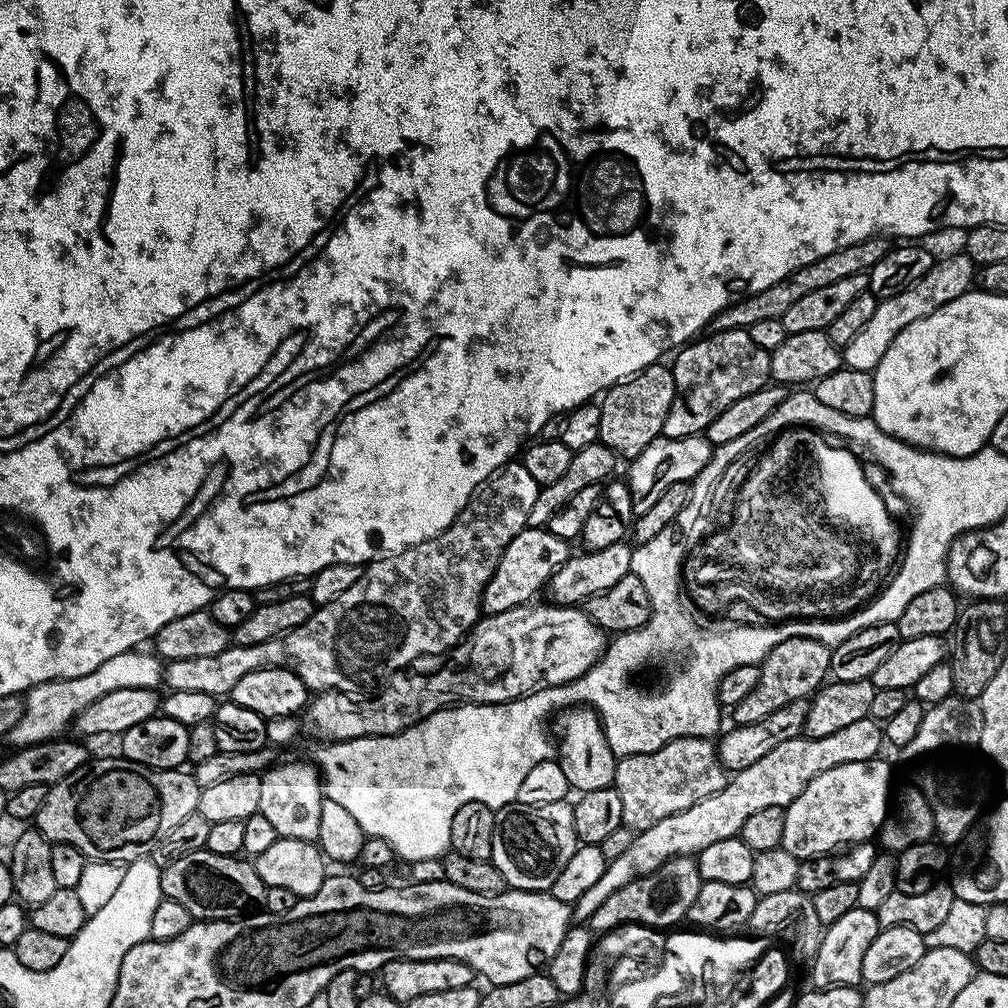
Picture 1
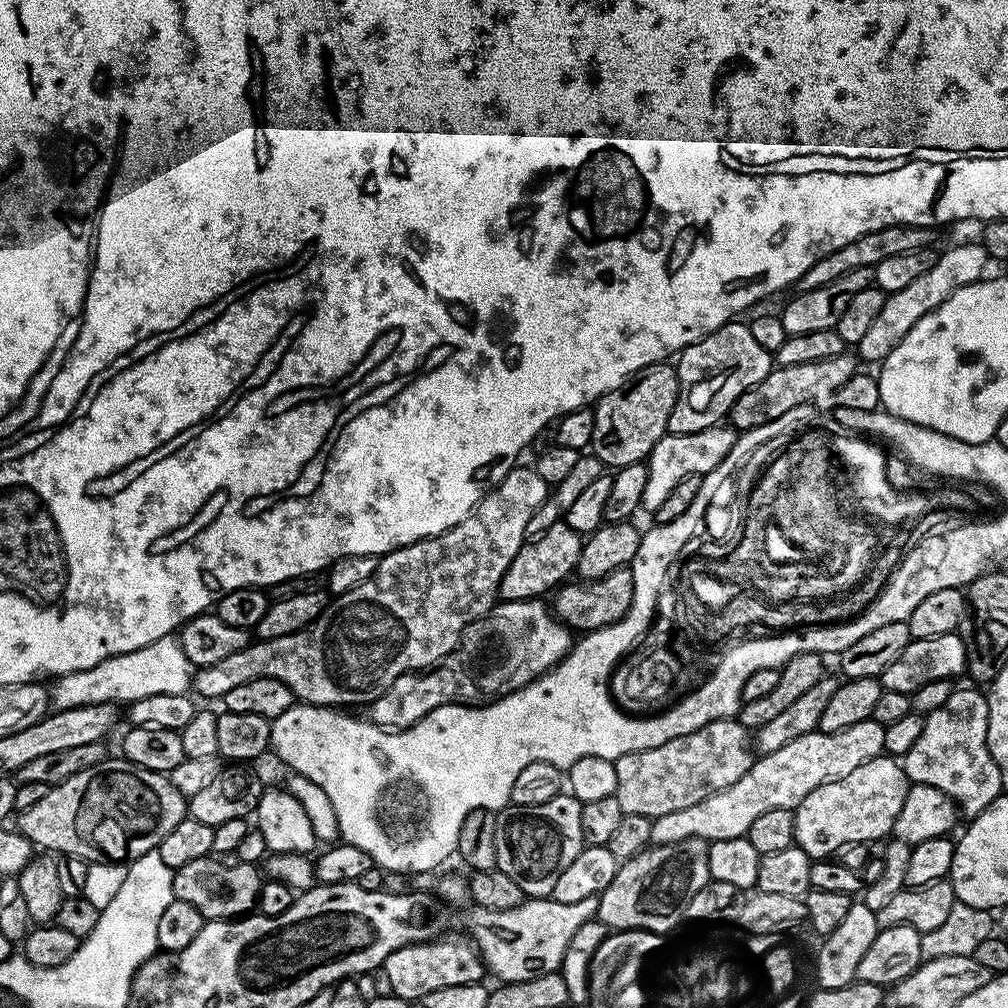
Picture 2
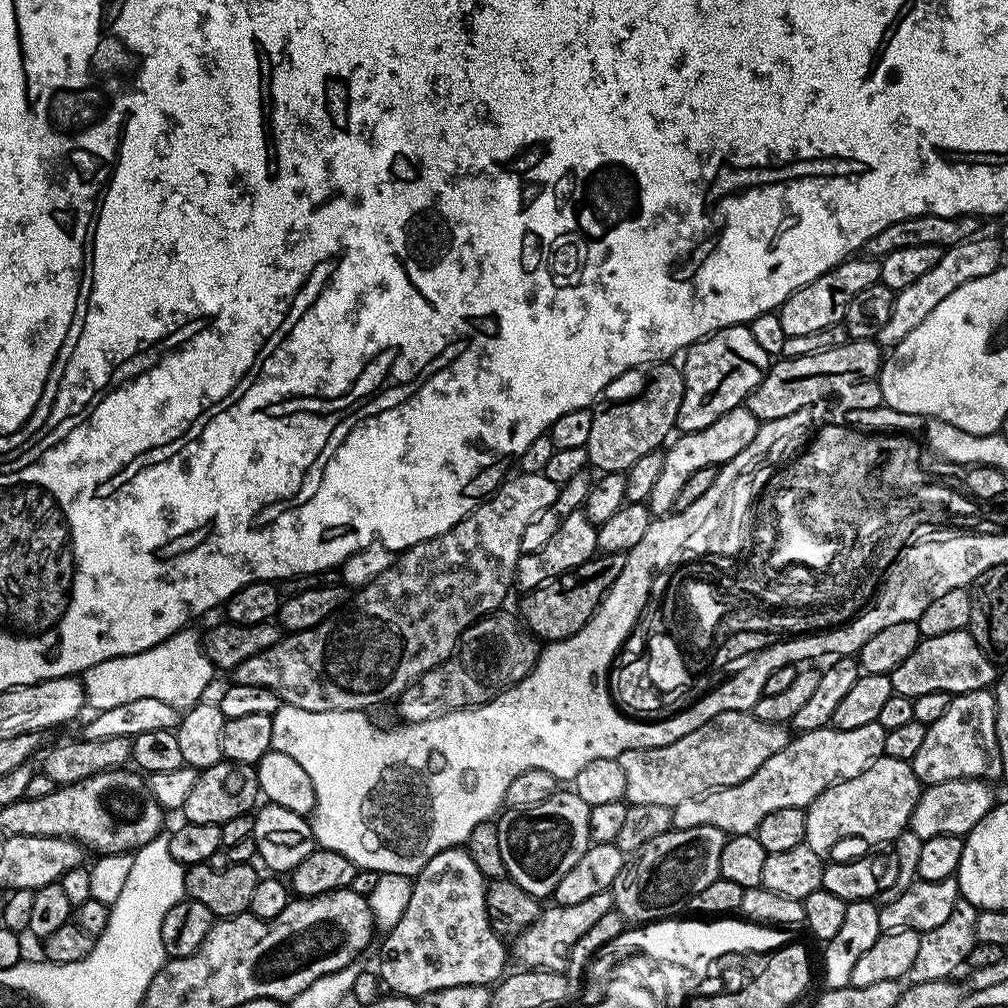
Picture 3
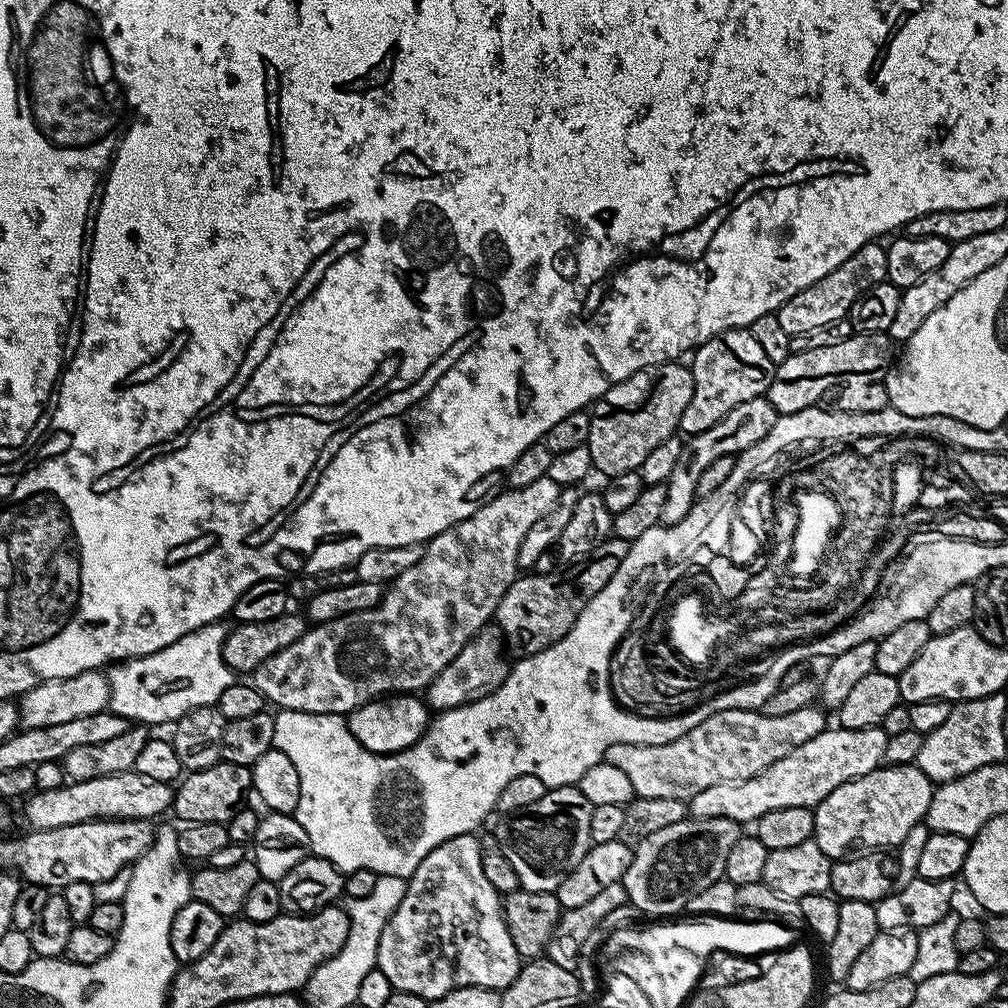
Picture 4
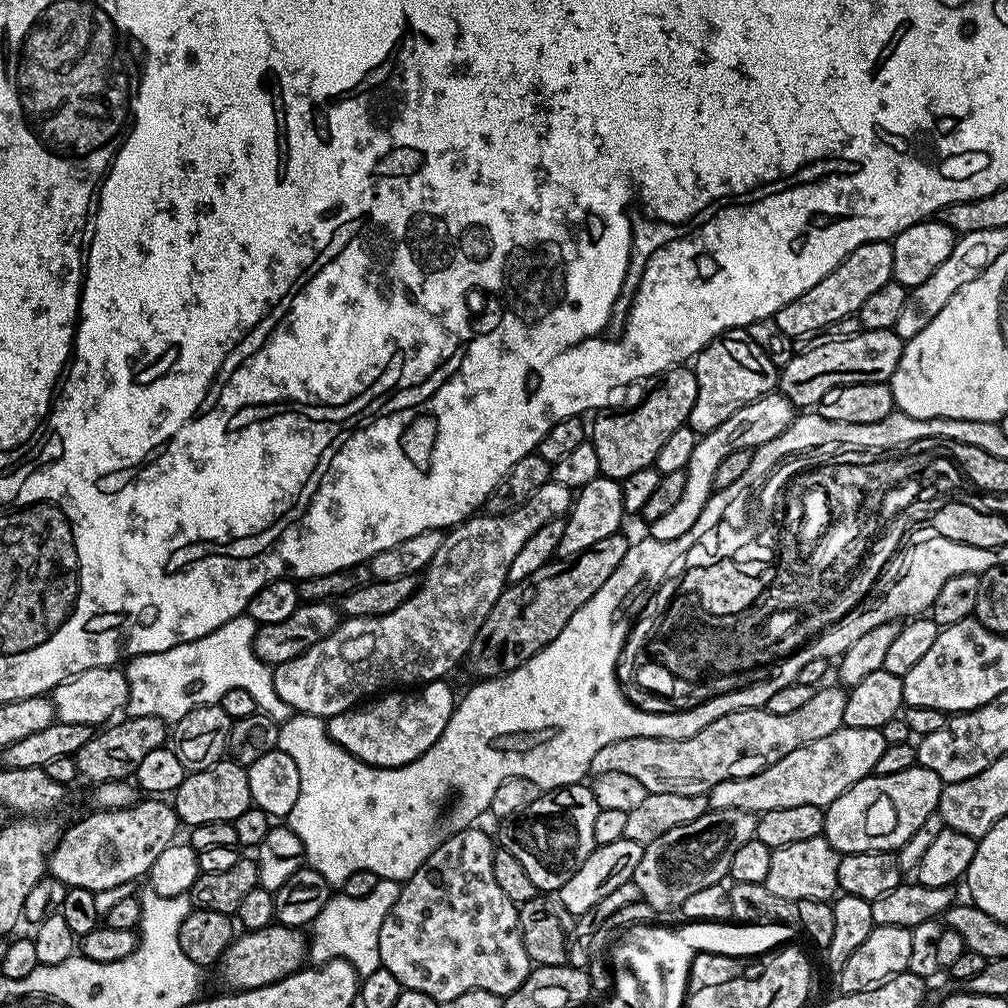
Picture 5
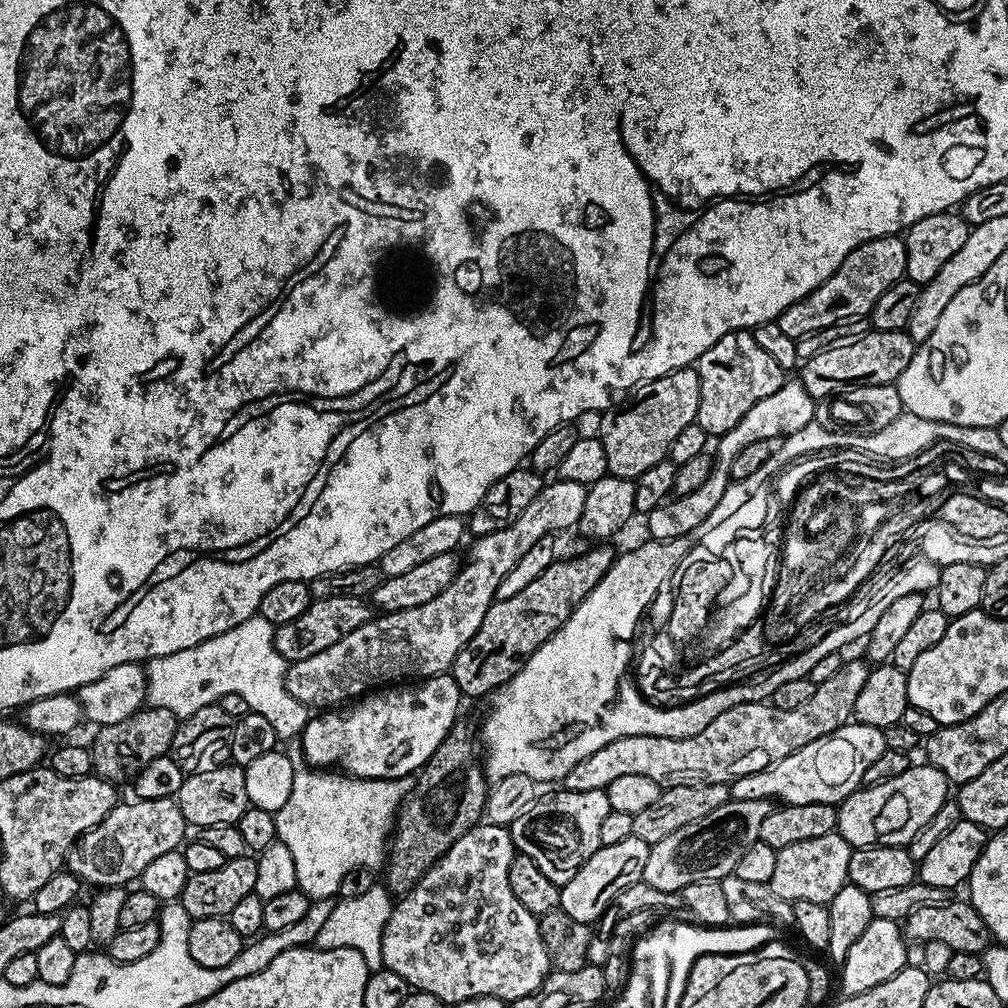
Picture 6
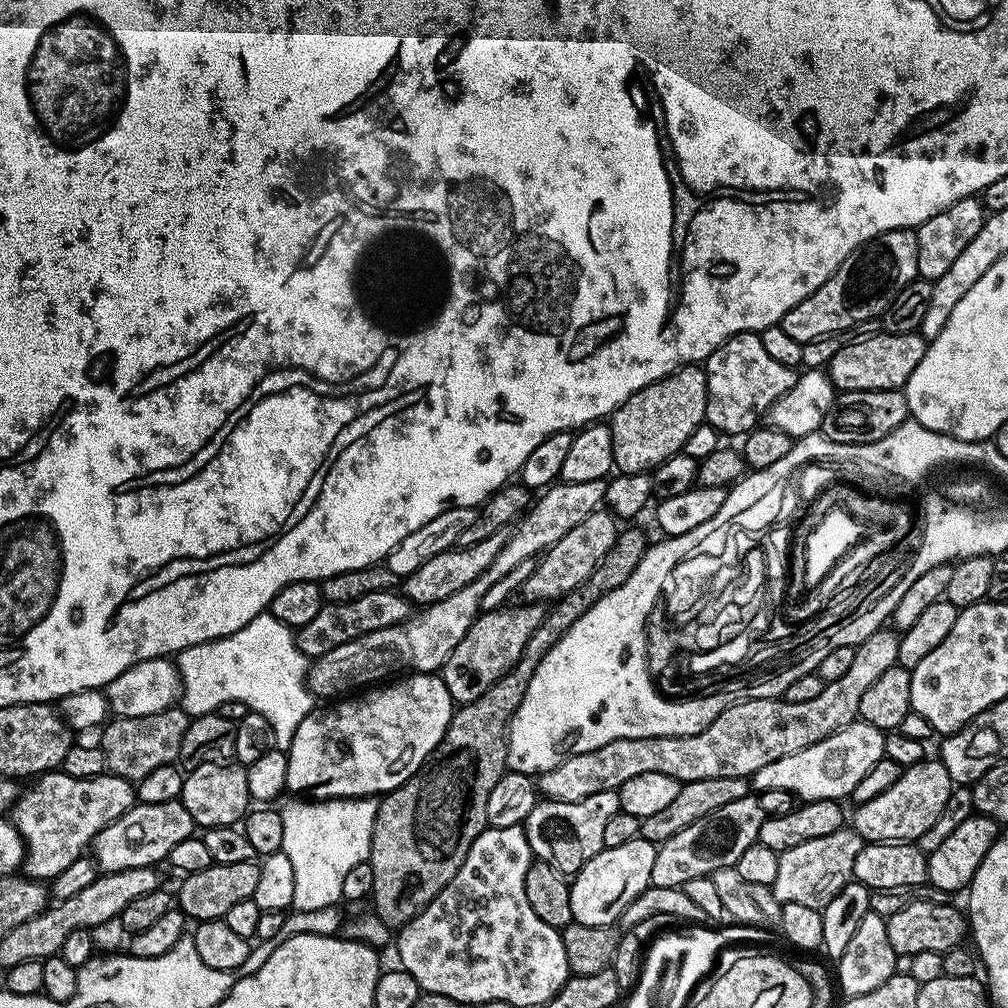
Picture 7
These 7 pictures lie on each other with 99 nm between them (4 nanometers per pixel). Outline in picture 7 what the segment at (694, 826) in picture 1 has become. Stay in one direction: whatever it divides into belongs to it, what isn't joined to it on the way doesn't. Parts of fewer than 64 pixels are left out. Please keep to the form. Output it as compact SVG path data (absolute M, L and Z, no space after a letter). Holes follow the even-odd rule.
M857 719L842 730L830 734L830 738L822 738L822 742L806 746L806 750L798 750L798 754L790 754L786 758L778 758L778 762L762 766L762 770L751 776L751 787L757 793L793 792L794 795L800 796L796 798L804 802L843 801L851 797L854 786L858 786L858 781L870 771L870 766L885 759L884 738L885 733L881 729L870 726L865 720Z

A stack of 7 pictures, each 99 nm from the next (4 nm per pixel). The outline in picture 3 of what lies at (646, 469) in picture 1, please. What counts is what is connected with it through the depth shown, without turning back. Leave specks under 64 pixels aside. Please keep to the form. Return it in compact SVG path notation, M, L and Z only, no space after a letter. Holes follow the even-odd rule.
M741 406L722 414L718 422L710 422L710 426L702 430L677 435L667 445L662 462L662 474L658 482L654 482L654 490L650 490L650 498L646 501L649 512L656 518L669 515L675 509L682 486L686 486L686 481L689 480L690 474L694 474L694 470L732 464L735 457L742 454L742 450L757 443L756 435L761 435L761 432L762 421L754 418L748 407Z

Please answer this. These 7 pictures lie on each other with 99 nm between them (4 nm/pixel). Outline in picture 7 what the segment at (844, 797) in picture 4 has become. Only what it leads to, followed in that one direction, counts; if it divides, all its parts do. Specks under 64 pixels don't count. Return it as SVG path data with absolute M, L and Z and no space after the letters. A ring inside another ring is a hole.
M925 758L917 764L909 764L901 771L898 782L894 782L894 786L890 786L890 790L885 790L883 794L878 794L878 798L870 798L870 802L859 805L853 816L851 813L851 827L865 842L919 841L920 836L926 834L926 830L930 830L930 826L934 826L938 814L942 814L942 809L946 807L946 798L950 798L953 787L950 774L940 759Z

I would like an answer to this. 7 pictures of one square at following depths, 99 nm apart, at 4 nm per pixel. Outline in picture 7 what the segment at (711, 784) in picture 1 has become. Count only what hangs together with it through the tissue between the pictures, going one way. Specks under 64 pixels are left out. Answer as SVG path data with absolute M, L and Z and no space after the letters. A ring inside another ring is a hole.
M888 626L870 634L870 638L855 645L854 662L850 662L846 674L827 681L822 694L810 698L810 702L786 702L782 698L743 700L722 710L698 734L622 738L606 742L598 750L574 754L554 770L539 773L539 795L558 802L582 802L590 794L616 792L638 774L666 774L681 784L702 778L751 778L762 766L798 754L798 750L806 750L806 746L814 746L814 742L822 742L822 738L830 738L830 734L853 723L860 714L858 702L862 702L862 694L886 670L897 667L899 641L899 635Z

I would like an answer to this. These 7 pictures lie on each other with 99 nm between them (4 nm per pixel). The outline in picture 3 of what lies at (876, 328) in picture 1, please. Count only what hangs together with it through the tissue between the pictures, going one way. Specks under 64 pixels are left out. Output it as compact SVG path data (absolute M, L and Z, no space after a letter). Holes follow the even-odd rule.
M973 238L953 248L943 249L938 258L938 266L932 267L911 286L906 286L896 293L894 311L890 313L890 319L886 321L886 326L882 326L878 337L881 349L891 350L895 348L896 344L902 342L902 338L906 338L906 334L911 334L949 294L954 294L954 290L958 290L958 286L966 286L966 282L970 282L974 278L986 278L986 274L990 274L995 268L1000 267L1002 245L999 239L980 239Z

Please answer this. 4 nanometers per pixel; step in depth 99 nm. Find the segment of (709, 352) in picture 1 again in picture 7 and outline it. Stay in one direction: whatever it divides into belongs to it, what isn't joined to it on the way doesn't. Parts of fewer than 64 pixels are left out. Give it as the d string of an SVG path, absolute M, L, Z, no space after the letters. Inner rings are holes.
M740 332L731 336L722 346L718 346L702 364L706 374L706 414L705 421L721 434L739 437L747 434L761 423L762 417L772 403L790 386L794 386L798 375L795 367L774 362L762 347L759 335L754 332Z

